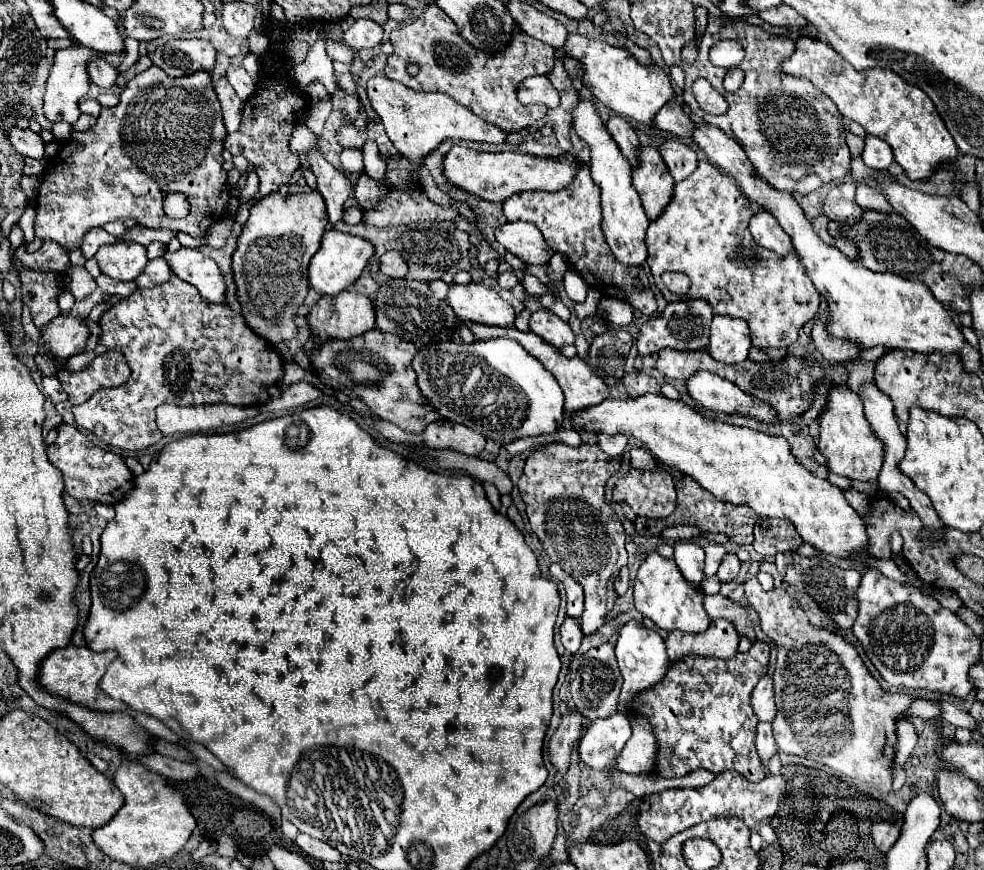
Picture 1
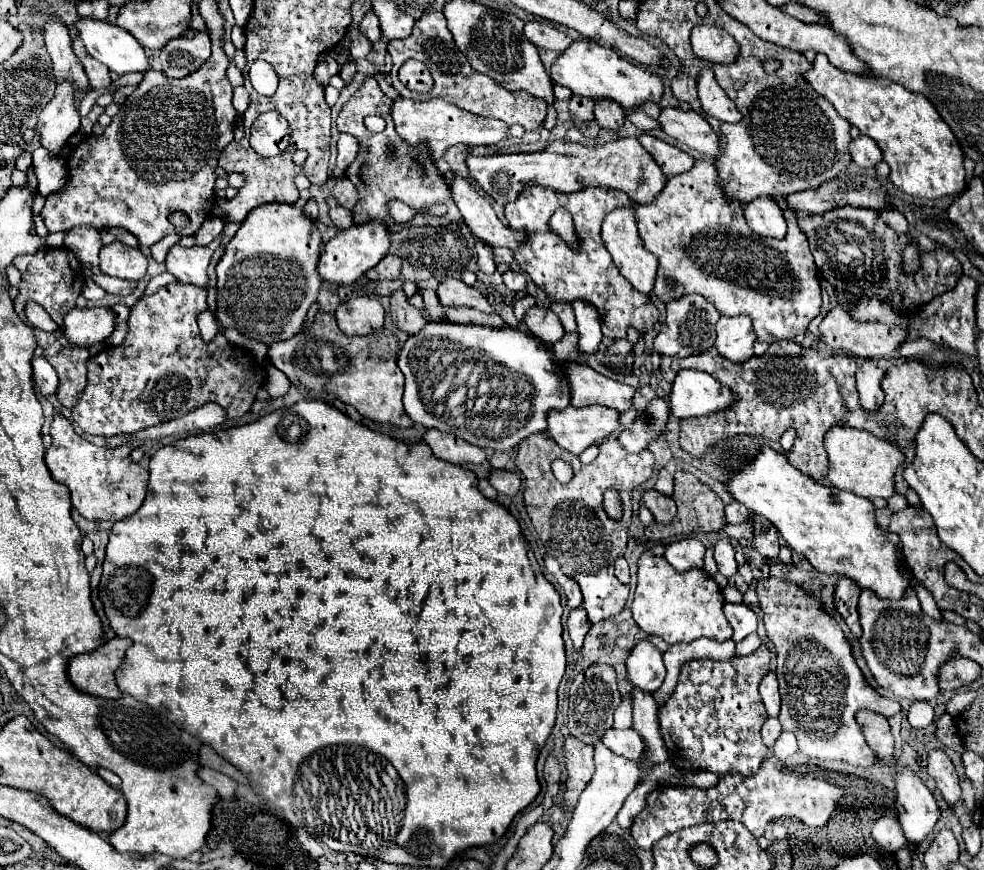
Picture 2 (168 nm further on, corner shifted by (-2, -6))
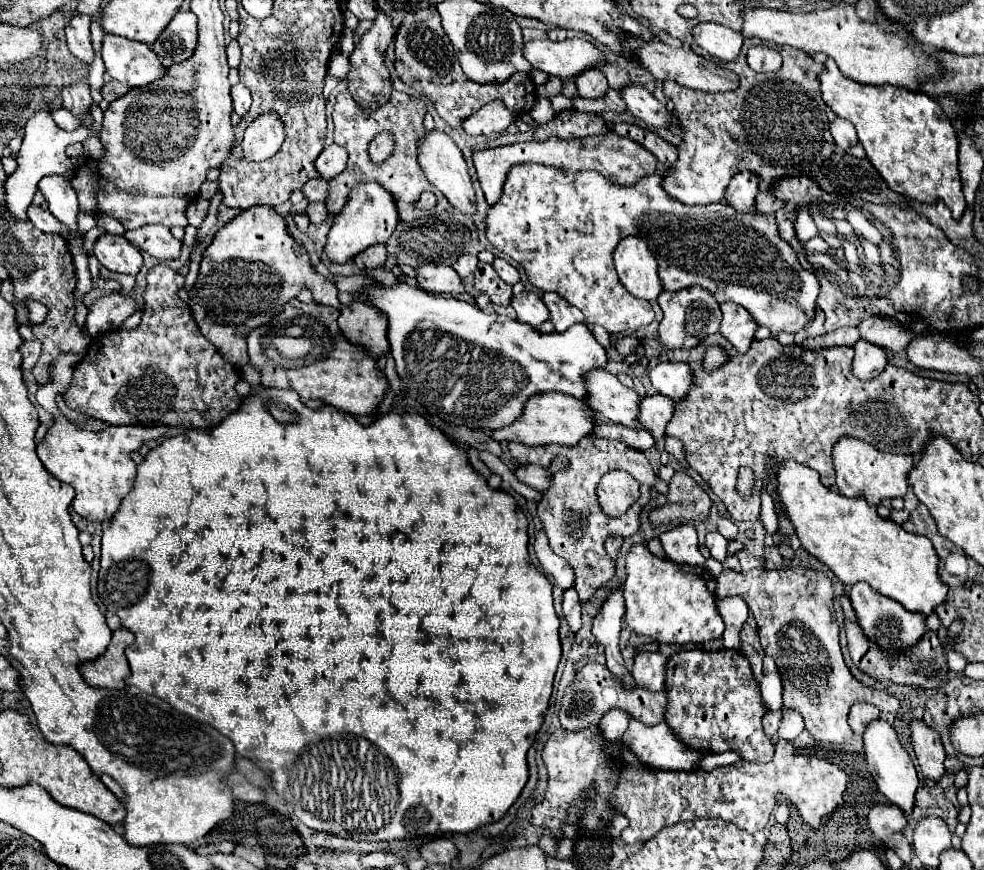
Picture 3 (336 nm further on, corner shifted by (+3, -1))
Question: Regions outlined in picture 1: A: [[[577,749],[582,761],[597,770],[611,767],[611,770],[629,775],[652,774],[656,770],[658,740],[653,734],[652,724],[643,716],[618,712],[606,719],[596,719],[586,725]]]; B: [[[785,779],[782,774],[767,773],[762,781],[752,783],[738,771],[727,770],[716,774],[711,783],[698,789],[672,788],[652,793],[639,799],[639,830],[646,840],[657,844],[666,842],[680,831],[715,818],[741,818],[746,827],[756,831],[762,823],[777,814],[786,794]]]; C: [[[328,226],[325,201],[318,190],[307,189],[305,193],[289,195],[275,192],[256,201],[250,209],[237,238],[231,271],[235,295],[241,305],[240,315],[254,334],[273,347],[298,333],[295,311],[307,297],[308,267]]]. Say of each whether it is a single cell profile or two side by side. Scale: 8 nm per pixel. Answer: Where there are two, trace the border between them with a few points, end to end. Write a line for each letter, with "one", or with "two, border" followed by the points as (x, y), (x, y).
A: two, border (629, 715), (627, 718), (631, 730), (630, 736), (612, 760), (611, 766)
B: one
C: one

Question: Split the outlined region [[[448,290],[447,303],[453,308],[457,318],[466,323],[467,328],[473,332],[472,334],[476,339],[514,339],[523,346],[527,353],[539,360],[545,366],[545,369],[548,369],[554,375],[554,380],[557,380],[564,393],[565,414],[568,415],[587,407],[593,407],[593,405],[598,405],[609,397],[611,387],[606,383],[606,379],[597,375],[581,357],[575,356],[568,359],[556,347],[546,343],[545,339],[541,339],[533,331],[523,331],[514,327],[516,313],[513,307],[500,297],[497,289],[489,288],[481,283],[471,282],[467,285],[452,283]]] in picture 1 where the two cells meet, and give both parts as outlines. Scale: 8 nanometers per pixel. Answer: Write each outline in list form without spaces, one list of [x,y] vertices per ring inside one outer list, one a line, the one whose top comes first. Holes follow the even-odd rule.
[[[452,283],[447,292],[447,303],[462,322],[479,323],[485,326],[514,326],[516,313],[502,299],[497,289],[481,283],[456,285]]]
[[[466,322],[467,328],[473,332],[472,334],[476,339],[494,339],[494,338],[509,338],[514,339],[517,343],[523,346],[523,349],[530,353],[532,357],[539,360],[545,369],[554,375],[554,380],[557,380],[559,387],[564,393],[564,412],[565,414],[574,413],[587,407],[593,407],[605,401],[609,397],[611,387],[606,383],[606,379],[600,377],[592,370],[589,364],[581,357],[575,356],[571,359],[564,357],[556,347],[550,343],[546,343],[545,339],[538,337],[533,331],[523,331],[517,327],[498,327],[498,326],[485,326],[479,323]]]

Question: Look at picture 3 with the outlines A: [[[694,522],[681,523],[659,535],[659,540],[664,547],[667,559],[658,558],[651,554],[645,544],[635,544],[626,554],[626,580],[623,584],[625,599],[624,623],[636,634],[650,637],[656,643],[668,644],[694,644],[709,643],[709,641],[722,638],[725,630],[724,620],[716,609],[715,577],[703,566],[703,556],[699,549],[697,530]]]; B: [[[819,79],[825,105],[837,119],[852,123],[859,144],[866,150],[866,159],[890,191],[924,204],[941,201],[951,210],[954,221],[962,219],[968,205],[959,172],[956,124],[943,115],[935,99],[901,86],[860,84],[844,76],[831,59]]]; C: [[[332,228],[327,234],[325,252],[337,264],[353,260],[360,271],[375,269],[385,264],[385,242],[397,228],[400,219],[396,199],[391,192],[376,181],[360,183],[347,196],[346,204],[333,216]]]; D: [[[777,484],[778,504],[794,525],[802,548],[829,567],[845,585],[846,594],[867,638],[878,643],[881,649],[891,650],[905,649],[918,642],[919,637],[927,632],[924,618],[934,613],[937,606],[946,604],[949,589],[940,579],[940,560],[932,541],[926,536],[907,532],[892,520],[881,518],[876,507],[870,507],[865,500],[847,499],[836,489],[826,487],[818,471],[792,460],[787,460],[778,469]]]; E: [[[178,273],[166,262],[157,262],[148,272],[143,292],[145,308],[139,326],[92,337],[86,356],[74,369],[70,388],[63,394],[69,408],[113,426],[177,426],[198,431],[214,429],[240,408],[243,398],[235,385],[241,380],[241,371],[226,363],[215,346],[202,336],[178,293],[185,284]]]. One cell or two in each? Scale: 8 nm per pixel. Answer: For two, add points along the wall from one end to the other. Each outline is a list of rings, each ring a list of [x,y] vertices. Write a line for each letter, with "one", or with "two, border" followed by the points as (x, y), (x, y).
A: two, border (667, 559), (672, 559), (682, 564), (701, 565)
B: one
C: two, border (384, 243), (370, 244), (363, 248), (353, 259)
D: two, border (846, 588), (856, 581), (865, 581), (879, 593), (923, 618)
E: one

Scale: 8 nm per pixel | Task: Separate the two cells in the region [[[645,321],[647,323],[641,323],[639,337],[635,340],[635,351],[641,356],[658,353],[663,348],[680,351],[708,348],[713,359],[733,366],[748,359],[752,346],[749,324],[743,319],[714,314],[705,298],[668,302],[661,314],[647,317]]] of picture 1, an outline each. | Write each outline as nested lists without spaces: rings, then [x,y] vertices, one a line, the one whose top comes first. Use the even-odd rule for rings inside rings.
[[[705,298],[692,301],[668,302],[661,314],[647,317],[647,323],[641,323],[640,333],[635,340],[635,351],[644,356],[658,353],[663,348],[680,351],[696,351],[706,349],[710,342],[710,326],[714,312]]]
[[[714,314],[710,326],[709,353],[716,361],[729,364],[748,359],[752,346],[749,324],[743,319]]]

